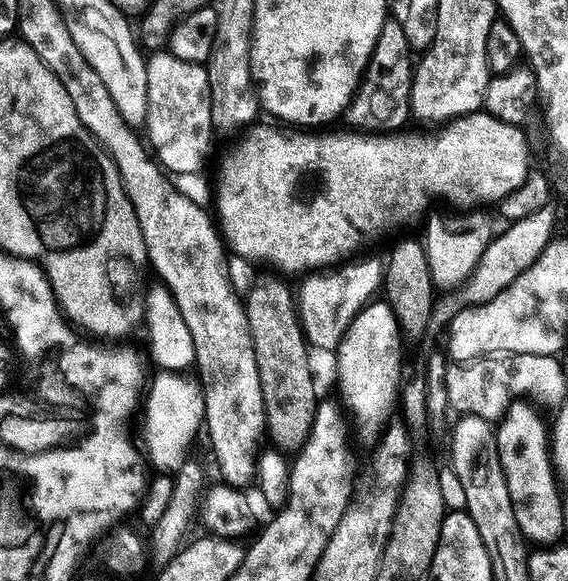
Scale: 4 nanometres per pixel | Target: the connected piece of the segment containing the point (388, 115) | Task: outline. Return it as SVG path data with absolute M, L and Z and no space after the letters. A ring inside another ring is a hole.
M388 17L380 29L380 37L376 37L376 49L372 49L372 57L362 74L362 82L349 107L344 112L351 128L362 133L389 133L407 126L406 118L411 118L410 90L414 80L415 60L412 50L404 35L401 18Z

